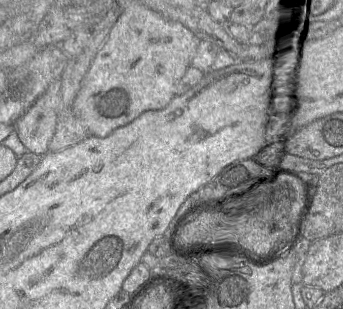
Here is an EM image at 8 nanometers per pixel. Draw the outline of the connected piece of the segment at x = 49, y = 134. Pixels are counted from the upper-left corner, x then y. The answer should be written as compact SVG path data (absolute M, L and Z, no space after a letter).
M61 78L52 82L47 90L18 119L16 132L28 151L45 155L49 149L56 125L61 98Z

